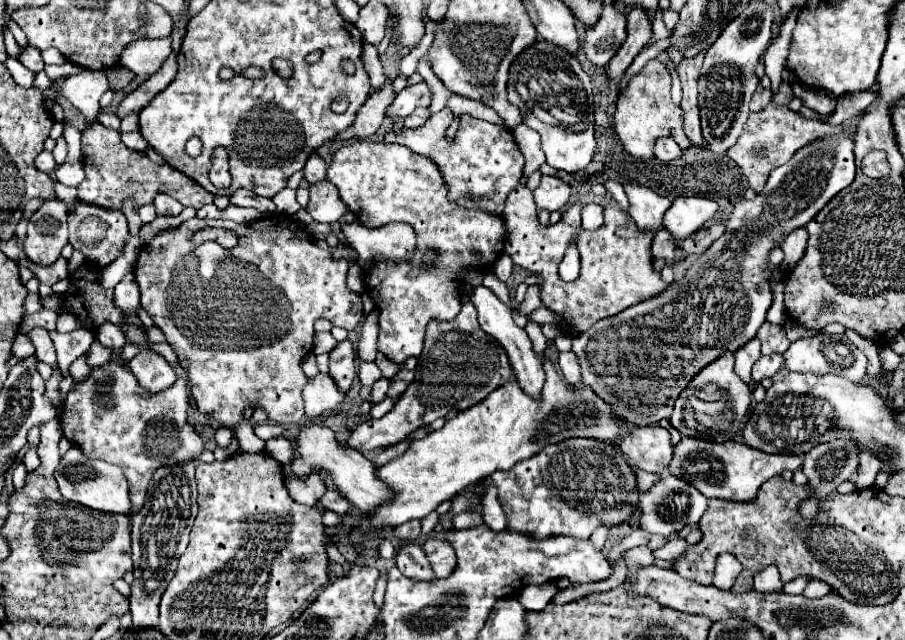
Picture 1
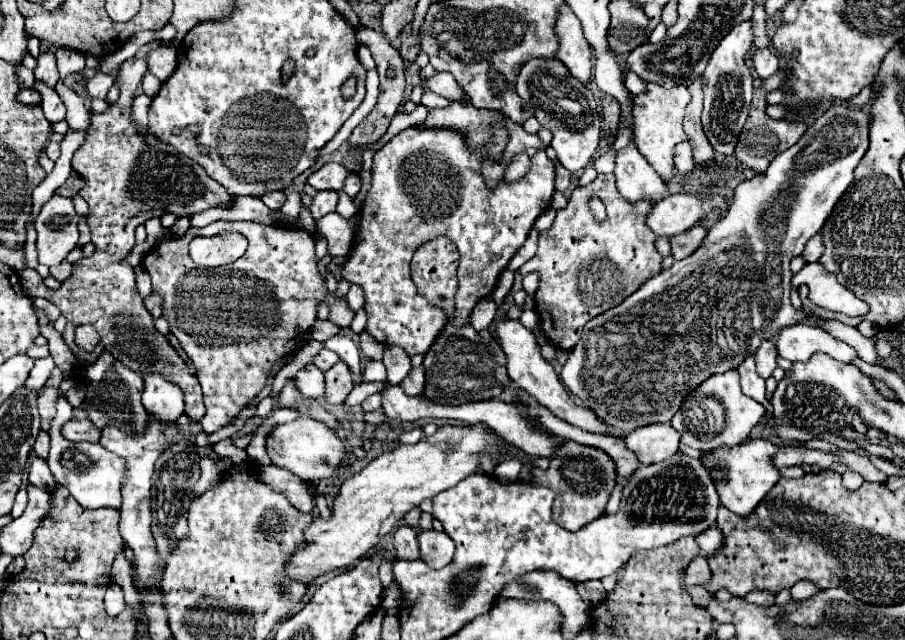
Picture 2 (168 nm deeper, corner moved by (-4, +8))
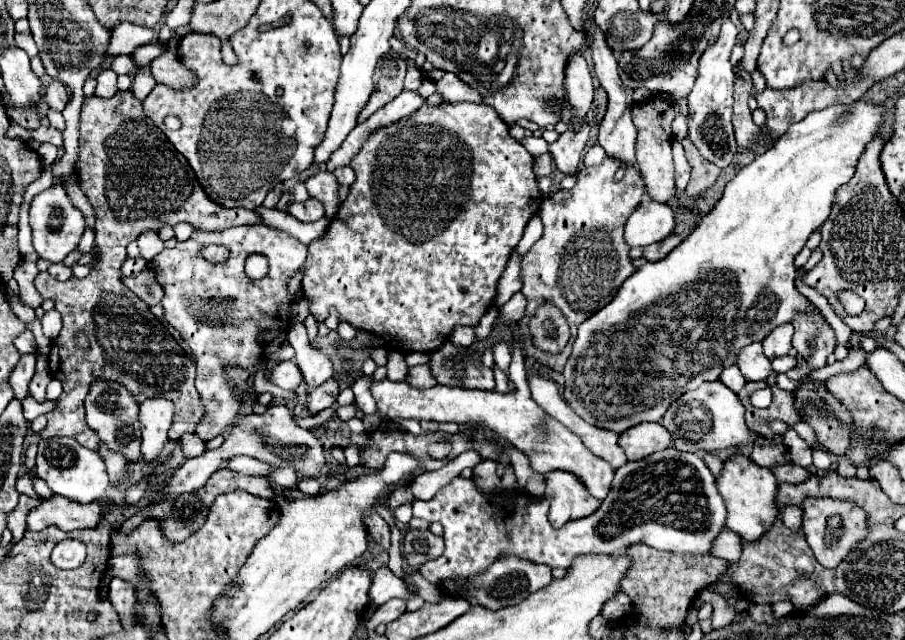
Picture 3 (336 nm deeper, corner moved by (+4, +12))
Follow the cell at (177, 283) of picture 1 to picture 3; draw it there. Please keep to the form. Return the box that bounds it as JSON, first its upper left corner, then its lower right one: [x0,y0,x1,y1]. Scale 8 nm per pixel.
[156,224,306,442]

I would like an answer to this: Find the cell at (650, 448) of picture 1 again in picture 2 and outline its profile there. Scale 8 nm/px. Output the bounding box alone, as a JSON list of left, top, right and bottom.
[624,424,680,466]

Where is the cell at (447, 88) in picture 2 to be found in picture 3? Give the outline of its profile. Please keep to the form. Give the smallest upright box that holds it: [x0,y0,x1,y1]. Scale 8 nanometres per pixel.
[436,72,482,104]

